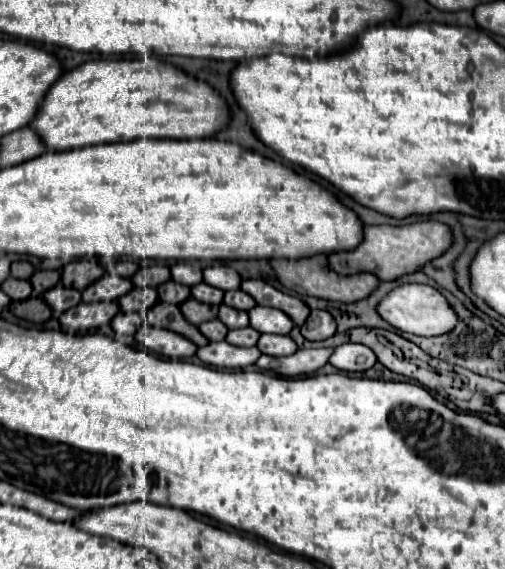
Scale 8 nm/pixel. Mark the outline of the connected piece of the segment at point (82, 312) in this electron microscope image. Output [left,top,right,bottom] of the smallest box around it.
[58,301,120,333]

